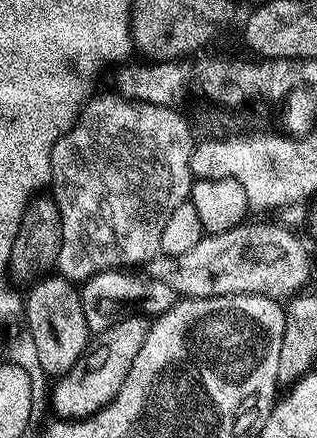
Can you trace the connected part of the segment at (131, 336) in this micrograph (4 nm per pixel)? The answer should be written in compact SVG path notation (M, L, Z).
M129 316L95 335L78 364L74 364L70 372L55 379L56 387L52 390L52 410L56 413L55 417L60 420L88 418L103 406L108 406L114 396L118 396L118 388L126 384L130 364L134 364L134 356L138 356L142 344L146 344L149 325L147 317Z

